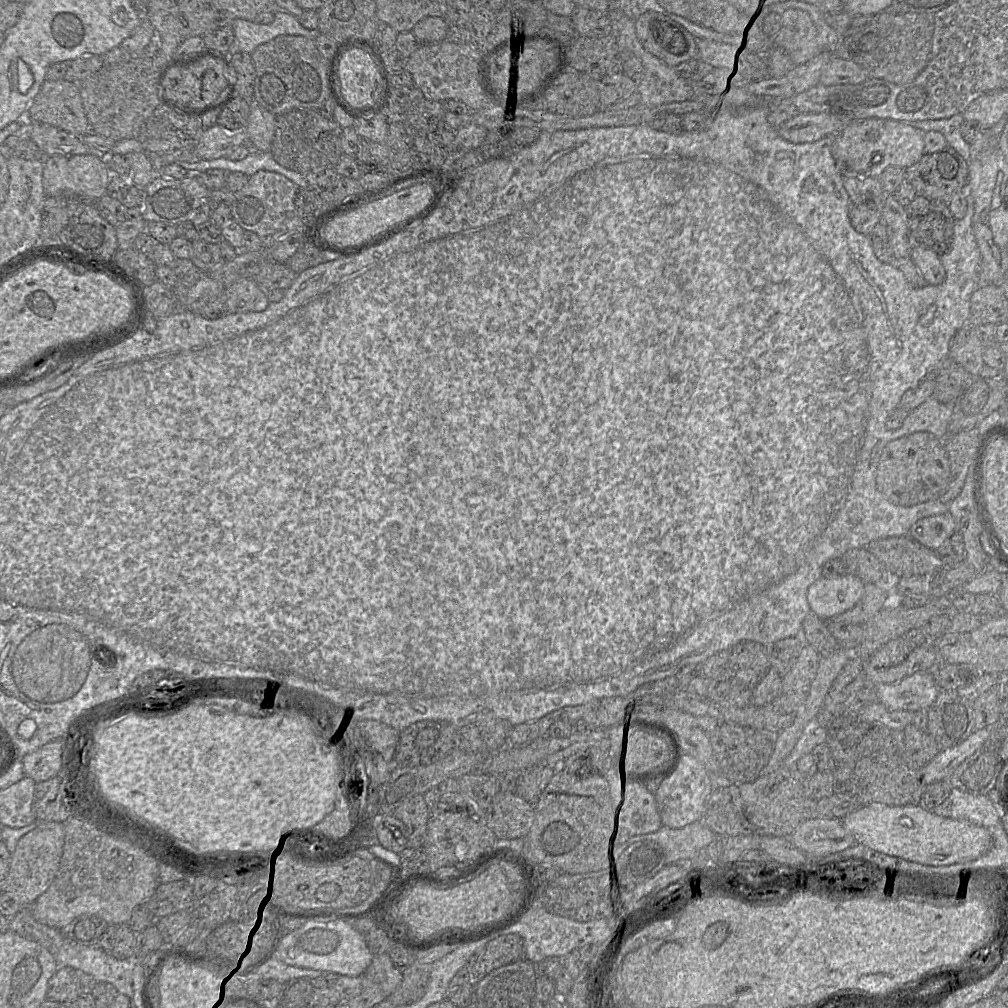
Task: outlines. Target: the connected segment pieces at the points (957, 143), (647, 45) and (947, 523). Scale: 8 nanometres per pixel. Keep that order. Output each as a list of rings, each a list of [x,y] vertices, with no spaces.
[[[956,114],[947,119],[922,120],[907,123],[924,132],[933,130],[942,133],[948,145],[955,149],[965,160],[969,161],[970,144],[963,139],[960,132],[963,120],[962,114]]]
[[[648,10],[635,18],[635,34],[645,50],[669,67],[698,57],[698,39],[662,13]]]
[[[948,512],[929,516],[914,523],[909,536],[935,551],[957,530],[957,520]]]

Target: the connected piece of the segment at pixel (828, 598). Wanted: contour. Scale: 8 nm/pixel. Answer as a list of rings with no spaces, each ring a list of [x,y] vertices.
[[[852,573],[838,577],[821,576],[807,591],[811,613],[831,620],[853,608],[864,593],[865,582]]]

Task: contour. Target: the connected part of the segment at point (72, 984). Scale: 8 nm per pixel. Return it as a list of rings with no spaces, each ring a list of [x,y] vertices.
[[[58,967],[48,982],[47,999],[69,1005],[79,996],[79,972],[71,967]]]

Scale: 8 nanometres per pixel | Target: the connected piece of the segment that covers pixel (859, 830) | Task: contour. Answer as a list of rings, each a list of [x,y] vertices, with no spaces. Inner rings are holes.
[[[861,805],[842,820],[855,838],[872,850],[926,865],[950,865],[976,859],[991,846],[989,831],[965,820],[939,816],[922,805]]]

